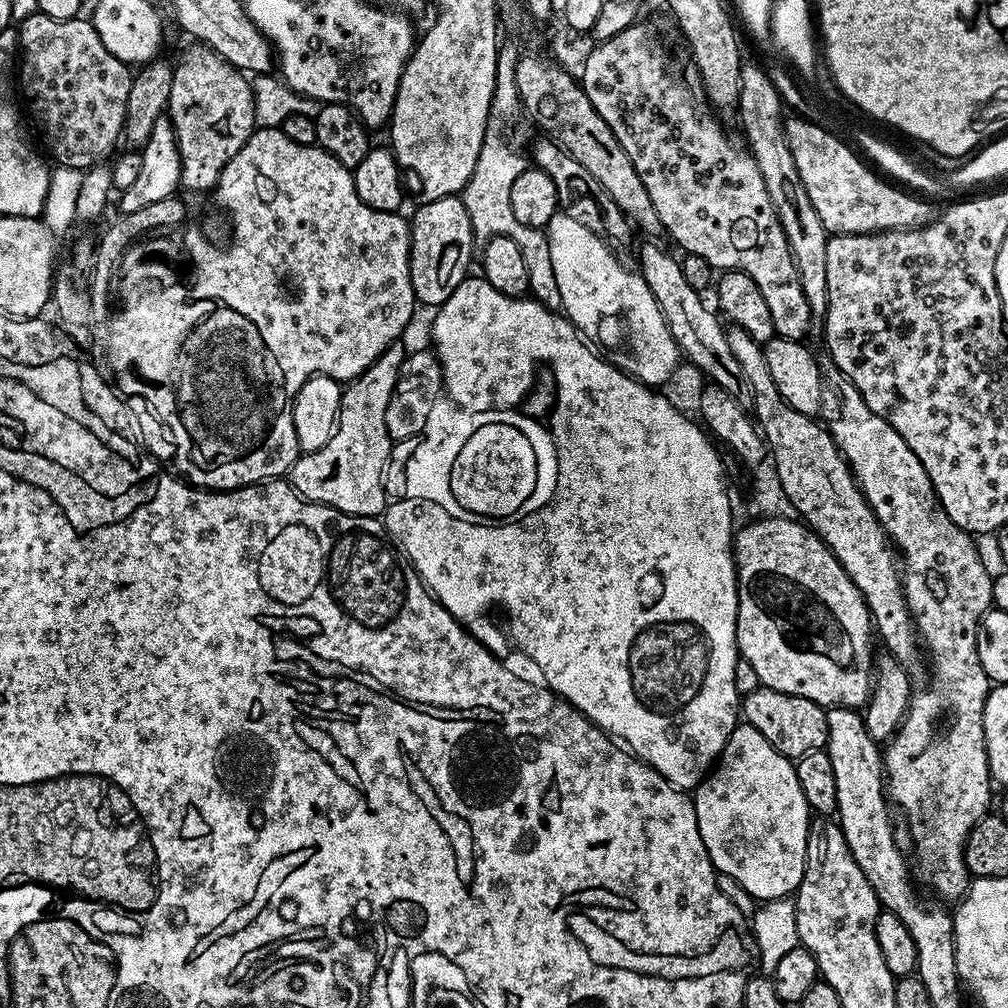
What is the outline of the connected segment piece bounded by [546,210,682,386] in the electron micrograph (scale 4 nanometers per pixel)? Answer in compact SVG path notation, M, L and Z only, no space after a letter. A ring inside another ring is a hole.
M557 211L556 216L550 218L546 235L550 246L550 263L554 266L554 279L558 281L558 294L562 294L563 315L593 345L601 349L609 348L613 352L610 356L612 363L623 372L649 386L663 385L677 364L681 363L682 353L666 326L666 318L662 318L658 302L654 302L654 294L650 294L650 286L646 286L639 271L632 269L631 272L623 268L619 258L608 249L611 248L609 241L582 226L582 222L568 215L567 211Z

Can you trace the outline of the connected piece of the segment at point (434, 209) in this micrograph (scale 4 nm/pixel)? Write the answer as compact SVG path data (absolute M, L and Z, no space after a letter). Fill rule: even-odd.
M459 195L438 198L437 200L424 200L421 208L410 216L412 241L410 242L410 282L414 286L414 294L421 305L432 304L439 306L454 294L454 290L469 275L468 263L472 260L472 223L470 214L466 214L466 206Z

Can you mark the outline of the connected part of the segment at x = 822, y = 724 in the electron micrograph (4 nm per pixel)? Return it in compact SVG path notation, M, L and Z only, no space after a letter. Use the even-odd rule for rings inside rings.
M759 686L742 700L742 716L766 742L789 758L799 758L823 749L828 743L826 711L821 705L794 694L782 694L772 688Z

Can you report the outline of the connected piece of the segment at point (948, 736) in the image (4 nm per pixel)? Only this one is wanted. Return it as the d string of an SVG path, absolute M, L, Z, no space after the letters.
M828 362L822 368L829 389L836 391L836 417L827 421L838 450L844 455L856 485L862 490L870 510L884 527L895 551L902 557L902 579L904 597L912 615L919 643L928 651L932 673L925 688L917 687L908 701L908 714L900 729L887 741L882 752L886 792L891 803L904 811L908 823L908 836L912 839L910 860L914 865L914 876L925 884L941 901L959 901L968 890L970 873L964 861L964 847L973 826L989 815L992 804L993 781L988 770L988 751L984 745L984 707L990 691L990 681L982 662L978 662L976 639L980 620L988 613L992 603L994 577L982 566L982 558L976 549L976 541L965 529L960 528L934 499L932 483L918 462L918 454L906 446L902 434L890 426L862 398L862 394L846 378L836 365Z

